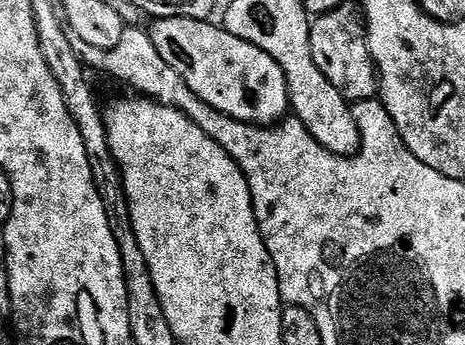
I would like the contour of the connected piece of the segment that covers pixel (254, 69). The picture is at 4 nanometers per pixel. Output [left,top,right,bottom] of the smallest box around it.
[149,18,291,128]

